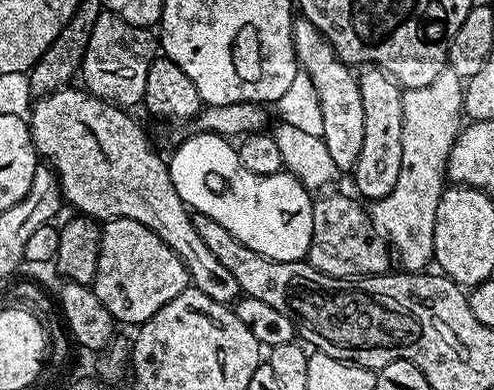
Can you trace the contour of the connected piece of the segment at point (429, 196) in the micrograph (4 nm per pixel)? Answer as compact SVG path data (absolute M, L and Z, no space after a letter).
M445 70L430 82L430 86L404 88L402 98L402 170L398 170L398 182L386 198L371 205L370 215L376 231L388 241L391 251L400 255L399 267L405 272L423 272L433 263L434 222L438 214L438 202L446 187L448 155L462 127L465 81L458 74Z

